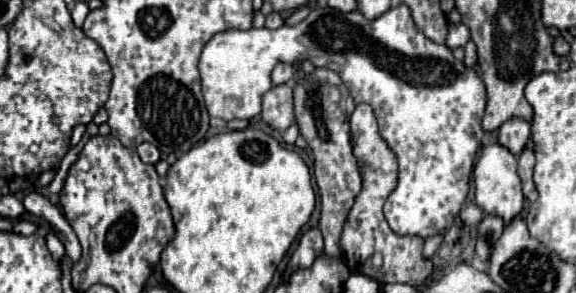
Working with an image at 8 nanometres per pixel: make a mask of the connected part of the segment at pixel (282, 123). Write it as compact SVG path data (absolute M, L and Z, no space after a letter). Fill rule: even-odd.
M275 85L263 95L263 113L261 117L281 133L293 123L293 87L291 85Z

